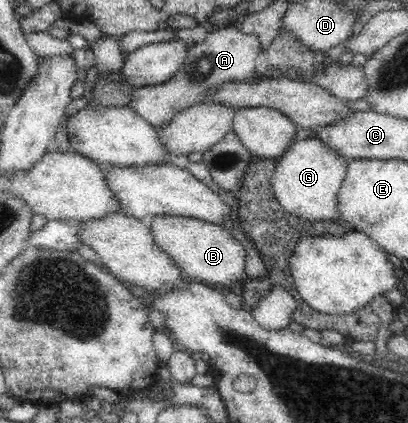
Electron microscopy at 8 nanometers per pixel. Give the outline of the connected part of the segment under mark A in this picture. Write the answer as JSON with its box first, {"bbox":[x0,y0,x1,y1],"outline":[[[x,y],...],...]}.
{"bbox":[130,23,262,131],"outline":[[[229,23],[225,29],[220,29],[210,33],[202,42],[196,43],[187,53],[184,64],[176,71],[176,74],[166,82],[145,86],[142,88],[134,88],[132,93],[132,104],[130,107],[136,114],[140,115],[152,128],[156,131],[164,130],[172,118],[176,118],[176,114],[192,108],[192,106],[200,106],[209,102],[206,98],[210,98],[220,86],[230,84],[230,82],[248,82],[252,79],[253,72],[256,71],[257,60],[262,56],[262,48],[255,36],[246,36],[238,29],[232,27]]]}

